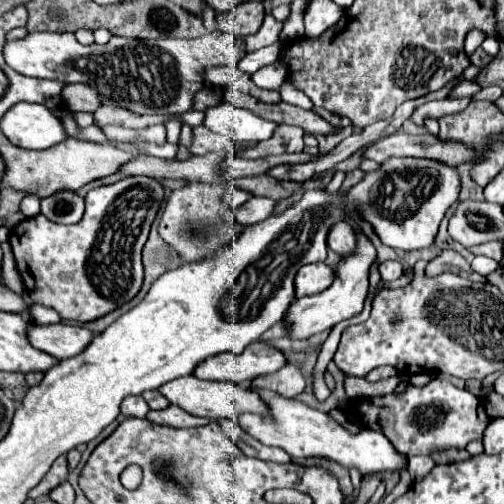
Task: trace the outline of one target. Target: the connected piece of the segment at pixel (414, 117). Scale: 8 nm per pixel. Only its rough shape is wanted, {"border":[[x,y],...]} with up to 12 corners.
{"border":[[435,100],[421,104],[411,122],[425,126],[427,118],[461,112],[471,100]]}

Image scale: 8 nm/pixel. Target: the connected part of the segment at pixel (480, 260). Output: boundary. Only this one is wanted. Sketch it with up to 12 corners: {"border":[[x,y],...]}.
{"border":[[475,256],[471,268],[487,276],[499,262],[487,256]]}

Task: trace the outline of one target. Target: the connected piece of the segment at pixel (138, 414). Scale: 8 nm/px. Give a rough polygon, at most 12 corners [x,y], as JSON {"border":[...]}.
{"border":[[129,396],[121,404],[125,418],[145,418],[149,406],[141,396]]}

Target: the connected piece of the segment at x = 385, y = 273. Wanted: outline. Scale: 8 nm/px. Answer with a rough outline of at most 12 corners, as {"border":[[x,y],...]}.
{"border":[[381,262],[383,280],[391,282],[403,274],[401,262]]}

